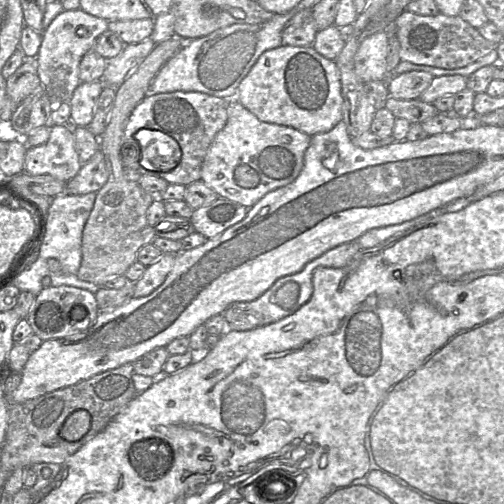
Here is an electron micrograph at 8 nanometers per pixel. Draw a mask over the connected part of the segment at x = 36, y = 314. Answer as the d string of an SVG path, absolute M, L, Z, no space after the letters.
M62 285L43 288L36 295L26 319L34 334L46 341L87 331L94 324L98 313L95 294L85 289Z

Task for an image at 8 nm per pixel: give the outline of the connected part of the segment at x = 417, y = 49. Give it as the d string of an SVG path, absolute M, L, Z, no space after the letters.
M405 10L395 19L395 23L400 60L417 65L442 69L463 68L497 48L495 43L486 40L478 29L459 15L447 16L439 12L435 16L423 16Z

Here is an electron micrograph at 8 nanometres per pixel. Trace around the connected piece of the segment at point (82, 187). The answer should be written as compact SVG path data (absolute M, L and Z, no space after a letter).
M99 149L88 162L82 164L77 175L66 183L66 193L74 195L97 193L107 182L107 179L105 157Z

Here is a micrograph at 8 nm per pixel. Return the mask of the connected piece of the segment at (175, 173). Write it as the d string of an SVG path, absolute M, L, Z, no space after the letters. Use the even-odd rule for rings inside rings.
M176 91L148 94L132 111L124 128L121 145L124 167L134 169L141 175L162 178L169 184L188 186L200 180L205 155L217 134L227 123L228 101L201 92ZM143 128L161 131L178 142L182 157L176 168L168 172L153 172L141 166L139 163L141 148L134 134Z

